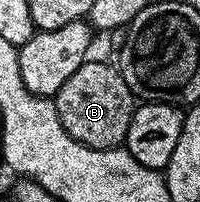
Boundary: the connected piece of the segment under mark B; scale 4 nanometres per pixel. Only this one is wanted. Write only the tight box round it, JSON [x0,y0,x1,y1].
[54,59,138,151]

